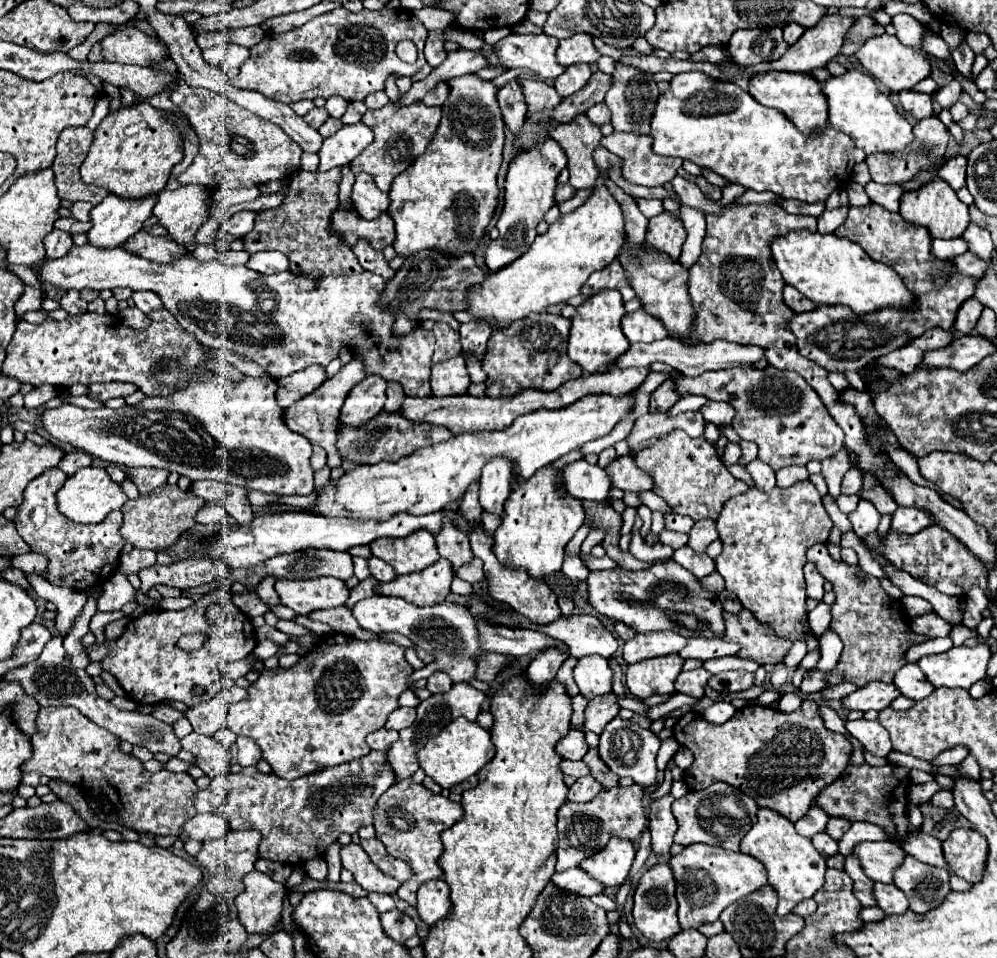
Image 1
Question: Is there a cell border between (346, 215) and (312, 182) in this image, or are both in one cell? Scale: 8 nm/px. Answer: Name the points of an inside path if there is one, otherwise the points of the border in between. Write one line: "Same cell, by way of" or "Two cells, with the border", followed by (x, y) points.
Two cells, with the border (341, 172), (338, 206), (330, 217), (330, 229), (332, 233), (337, 233), (337, 236), (340, 236), (340, 239), (345, 243)

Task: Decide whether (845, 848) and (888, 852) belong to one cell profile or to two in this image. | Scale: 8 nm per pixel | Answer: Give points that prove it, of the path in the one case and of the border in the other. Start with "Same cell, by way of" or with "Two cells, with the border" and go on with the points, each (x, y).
Two cells, with the border (851, 855), (854, 845), (857, 845), (859, 842), (869, 840), (871, 842), (889, 840)

